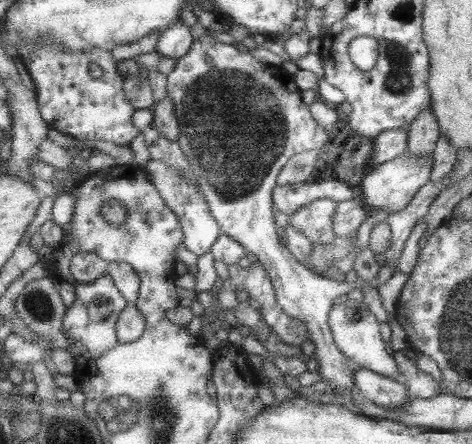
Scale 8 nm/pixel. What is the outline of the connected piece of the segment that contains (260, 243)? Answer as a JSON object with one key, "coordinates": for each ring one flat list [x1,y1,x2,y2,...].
{"coordinates":[[206,29,198,40,192,42,188,51,175,60,167,75,167,96,172,100,178,123,176,144,189,163,192,175,196,177,197,189,203,195,220,233,236,241,252,260,265,269,273,287,274,299,282,313,298,319,306,327,307,340,314,345,313,355,318,363,320,379,334,387,332,392,337,404,358,414,359,409,352,405,354,397,358,397,352,391,356,365,337,350,326,318,336,297,347,294,352,289,360,289,360,285,356,282,338,282,332,276,318,274,294,260,280,243,271,212,272,189,276,187,276,177,285,162,302,151,320,151,326,139,332,137,326,135,325,129,312,120,308,106,300,98,300,89,293,83,292,75,256,60,249,52,238,52,234,45,214,41,208,36,208,32]]}

